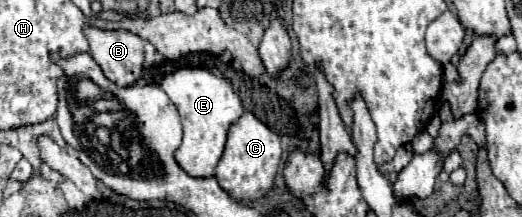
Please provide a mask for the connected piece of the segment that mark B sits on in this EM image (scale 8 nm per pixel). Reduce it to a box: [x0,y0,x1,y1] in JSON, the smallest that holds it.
[84,25,144,87]

